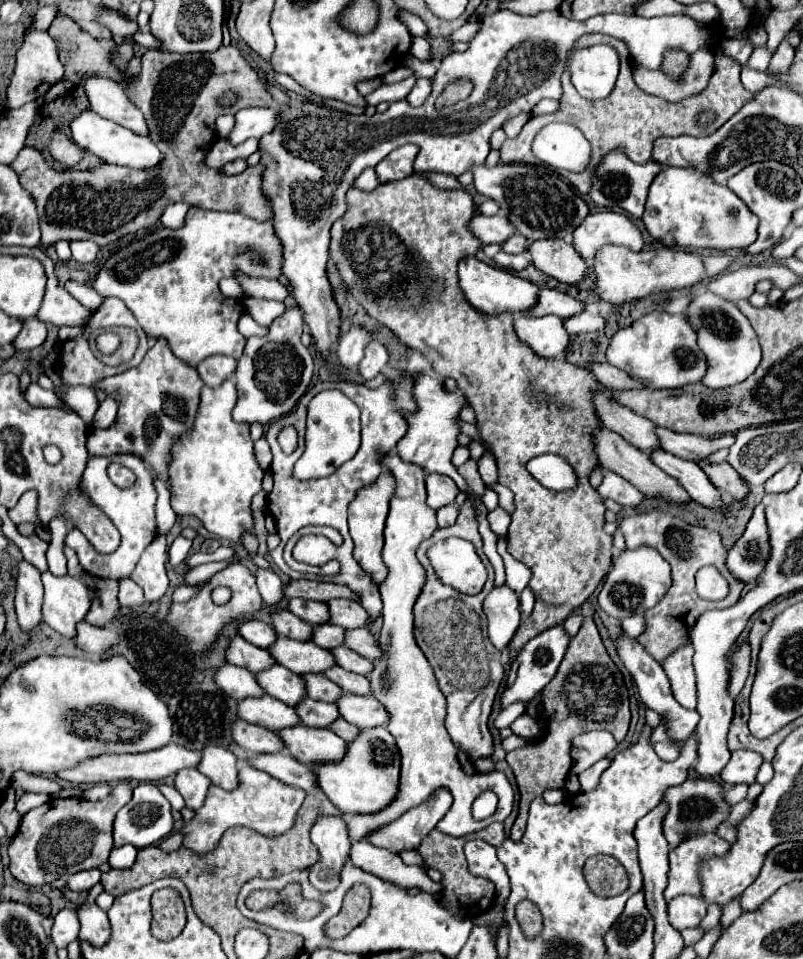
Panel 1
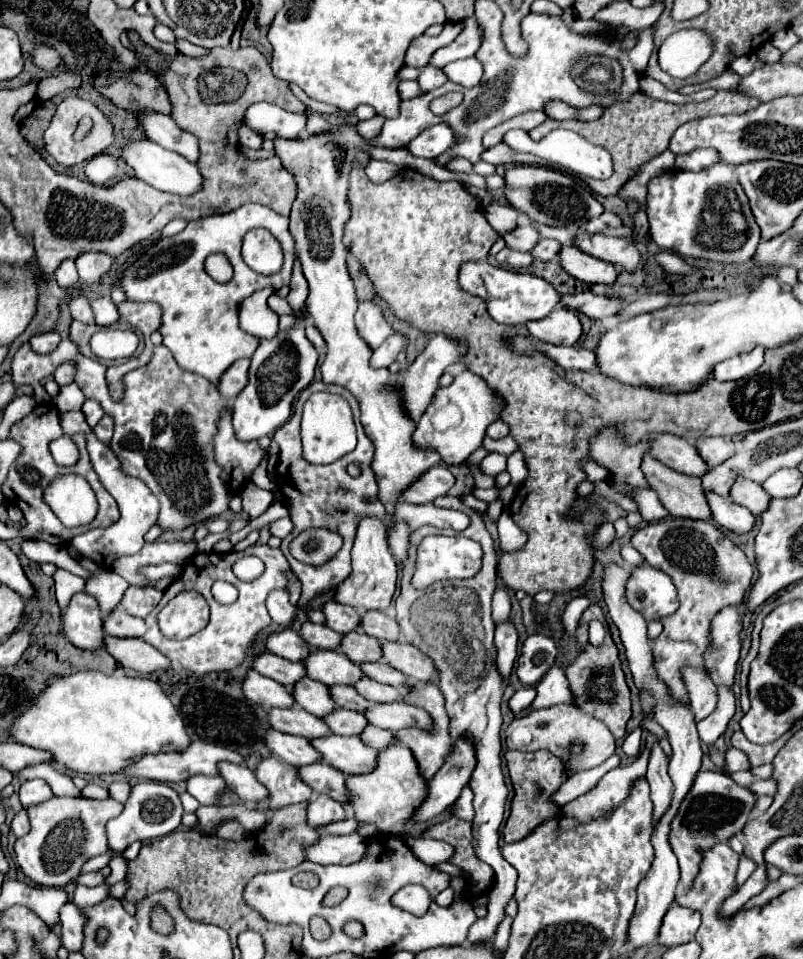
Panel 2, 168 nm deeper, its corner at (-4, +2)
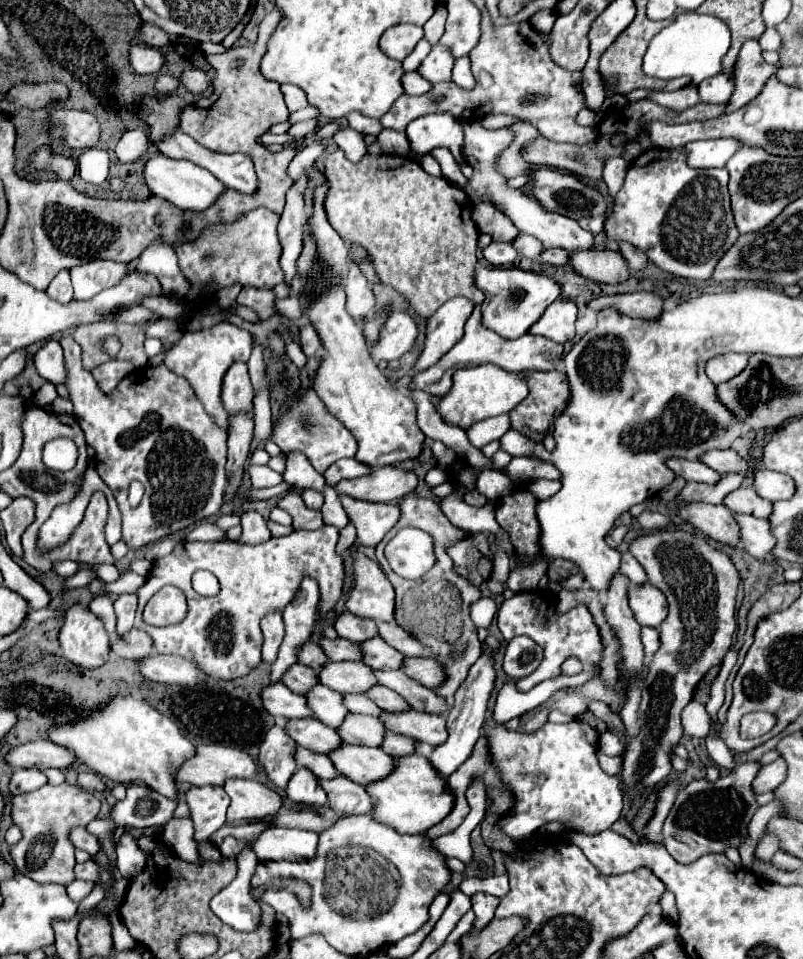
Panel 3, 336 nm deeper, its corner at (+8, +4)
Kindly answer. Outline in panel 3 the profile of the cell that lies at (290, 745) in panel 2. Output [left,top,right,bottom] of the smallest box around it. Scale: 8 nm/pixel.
[296,747,340,779]

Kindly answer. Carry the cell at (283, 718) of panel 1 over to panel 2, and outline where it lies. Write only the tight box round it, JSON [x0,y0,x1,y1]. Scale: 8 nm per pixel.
[268,705,330,739]

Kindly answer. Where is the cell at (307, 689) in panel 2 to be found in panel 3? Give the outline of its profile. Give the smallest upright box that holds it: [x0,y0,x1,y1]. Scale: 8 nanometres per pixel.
[306,685,348,729]

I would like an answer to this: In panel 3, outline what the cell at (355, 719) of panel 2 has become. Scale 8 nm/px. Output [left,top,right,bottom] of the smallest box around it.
[338,713,386,747]

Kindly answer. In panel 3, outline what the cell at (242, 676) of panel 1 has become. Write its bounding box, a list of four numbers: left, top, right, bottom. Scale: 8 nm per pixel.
[262,683,314,719]

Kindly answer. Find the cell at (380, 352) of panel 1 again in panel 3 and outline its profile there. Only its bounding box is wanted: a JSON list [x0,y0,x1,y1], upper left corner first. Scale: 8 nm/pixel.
[370,311,418,361]

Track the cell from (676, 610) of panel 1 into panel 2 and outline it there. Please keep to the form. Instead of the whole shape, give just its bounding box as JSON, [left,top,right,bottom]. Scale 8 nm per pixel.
[630,517,752,703]

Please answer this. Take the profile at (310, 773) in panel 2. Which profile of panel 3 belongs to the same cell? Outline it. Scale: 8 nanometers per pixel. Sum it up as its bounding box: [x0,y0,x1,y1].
[320,775,374,815]

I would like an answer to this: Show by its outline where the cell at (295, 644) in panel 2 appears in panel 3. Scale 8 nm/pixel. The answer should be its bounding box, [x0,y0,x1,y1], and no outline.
[300,641,328,669]

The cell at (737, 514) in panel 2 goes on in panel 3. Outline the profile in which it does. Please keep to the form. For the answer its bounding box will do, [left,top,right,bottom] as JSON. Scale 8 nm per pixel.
[736,515,776,561]

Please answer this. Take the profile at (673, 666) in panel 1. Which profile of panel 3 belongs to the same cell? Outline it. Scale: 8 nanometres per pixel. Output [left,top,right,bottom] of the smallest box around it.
[682,701,712,737]

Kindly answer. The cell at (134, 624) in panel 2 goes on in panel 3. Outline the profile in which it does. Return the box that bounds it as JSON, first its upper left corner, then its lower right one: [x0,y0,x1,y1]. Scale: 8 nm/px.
[112,629,154,661]

